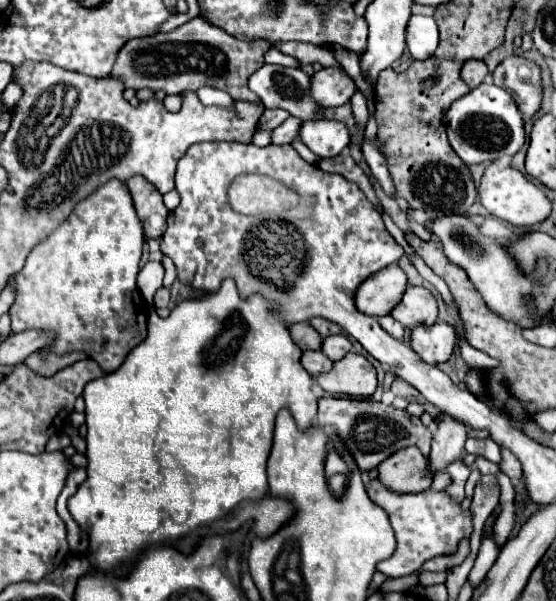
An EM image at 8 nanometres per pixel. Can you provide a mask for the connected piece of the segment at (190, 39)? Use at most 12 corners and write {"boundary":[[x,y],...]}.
{"boundary":[[196,17],[126,41],[110,75],[172,95],[208,85],[260,103],[264,41]]}

